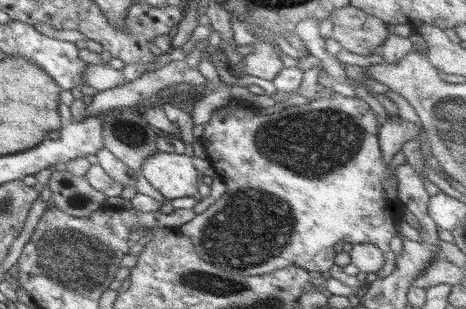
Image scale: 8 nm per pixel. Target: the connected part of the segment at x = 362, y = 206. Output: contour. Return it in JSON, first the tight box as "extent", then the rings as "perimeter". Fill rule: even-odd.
{"extent":[178,92,400,278],"perimeter":[[[335,92],[330,98],[316,98],[303,105],[279,108],[273,114],[258,115],[256,114],[256,108],[253,108],[253,106],[240,106],[220,117],[219,109],[214,109],[211,118],[204,124],[204,134],[200,141],[206,148],[206,154],[208,155],[206,159],[217,174],[217,178],[226,186],[226,193],[216,200],[214,205],[208,206],[204,213],[196,214],[190,222],[186,222],[178,228],[180,233],[190,239],[198,256],[203,258],[204,262],[208,262],[208,264],[212,264],[212,266],[222,271],[234,272],[242,276],[262,276],[287,266],[297,266],[308,272],[328,272],[334,266],[334,257],[337,254],[334,251],[334,246],[338,242],[344,241],[353,246],[360,244],[377,246],[385,256],[384,264],[376,272],[377,278],[386,278],[393,273],[393,270],[397,267],[397,256],[390,249],[390,242],[397,235],[397,230],[390,206],[392,205],[391,202],[400,202],[398,200],[396,172],[389,169],[390,164],[384,163],[377,135],[380,123],[376,118],[377,115],[374,114],[366,101],[360,97],[346,97],[339,92]]]}

